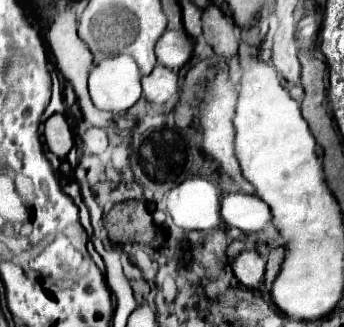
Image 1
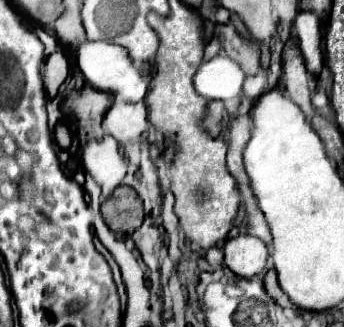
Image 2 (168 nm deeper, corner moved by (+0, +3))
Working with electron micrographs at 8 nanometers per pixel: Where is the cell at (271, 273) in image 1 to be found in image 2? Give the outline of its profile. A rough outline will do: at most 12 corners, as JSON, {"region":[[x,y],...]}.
{"region":[[269,270],[264,277],[268,295],[283,308],[294,308],[279,286],[277,274]]}

